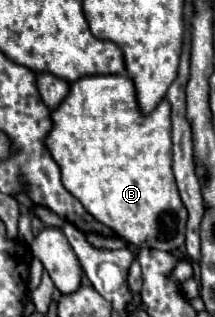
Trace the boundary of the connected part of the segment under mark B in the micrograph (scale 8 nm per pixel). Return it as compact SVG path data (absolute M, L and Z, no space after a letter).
M94 74L70 84L66 98L50 112L52 130L46 136L46 148L60 166L64 188L74 194L82 206L116 236L132 248L150 248L174 252L184 244L186 208L180 200L172 174L172 140L170 140L170 108L162 100L150 114L140 114L132 80L122 74Z

